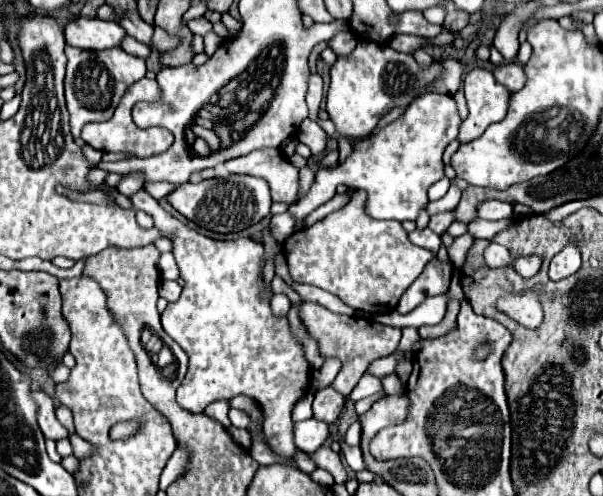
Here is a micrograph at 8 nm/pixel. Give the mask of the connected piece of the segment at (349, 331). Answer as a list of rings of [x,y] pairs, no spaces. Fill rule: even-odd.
[[[303,303],[301,305],[301,319],[305,321],[309,333],[319,341],[321,353],[327,357],[339,357],[343,367],[339,371],[339,375],[333,381],[333,387],[343,393],[349,395],[353,391],[353,387],[357,385],[357,381],[361,379],[361,375],[365,373],[367,365],[371,361],[375,361],[377,357],[385,357],[397,351],[399,341],[401,341],[401,329],[399,327],[389,327],[389,325],[381,325],[377,321],[371,319],[361,319],[361,317],[347,317],[347,315],[339,315],[333,313],[317,303]]]

